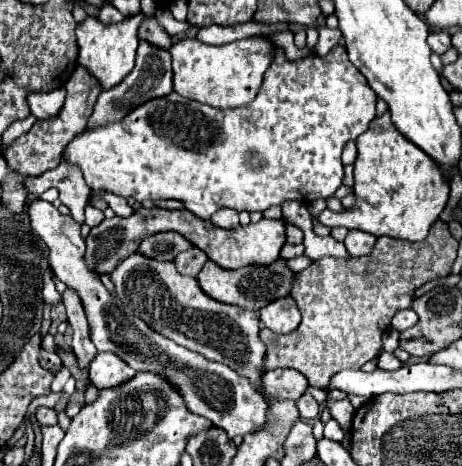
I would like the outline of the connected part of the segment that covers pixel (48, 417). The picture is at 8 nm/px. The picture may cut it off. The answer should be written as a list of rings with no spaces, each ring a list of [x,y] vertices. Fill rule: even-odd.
[[[38,407],[38,411],[36,411],[36,419],[38,419],[40,425],[56,425],[56,423],[58,423],[56,411],[50,409],[50,407]]]

